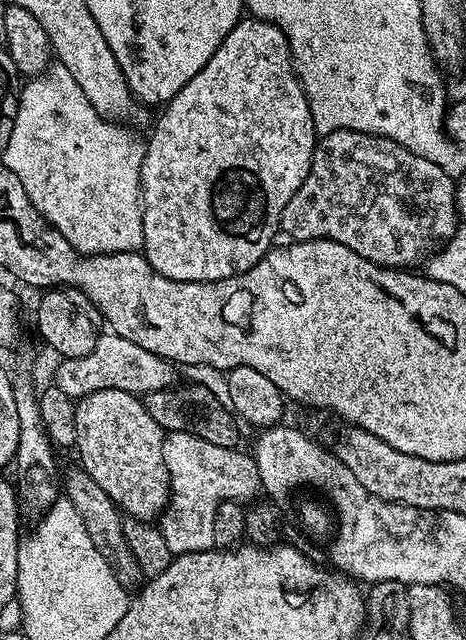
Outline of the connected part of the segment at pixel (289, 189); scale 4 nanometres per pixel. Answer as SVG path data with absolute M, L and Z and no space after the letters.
M253 16L243 17L234 25L232 32L224 36L224 44L216 48L212 60L208 60L208 64L204 64L204 68L200 68L200 72L196 72L196 76L192 76L192 80L188 80L180 92L176 92L171 102L165 103L162 112L150 134L150 142L148 138L145 143L142 156L142 250L148 264L152 264L160 276L177 282L215 282L248 272L275 245L274 233L279 233L284 208L288 208L288 200L292 200L300 184L304 184L316 145L312 112L308 108L306 94L298 83L298 76L294 73L290 45L284 32L274 22Z

